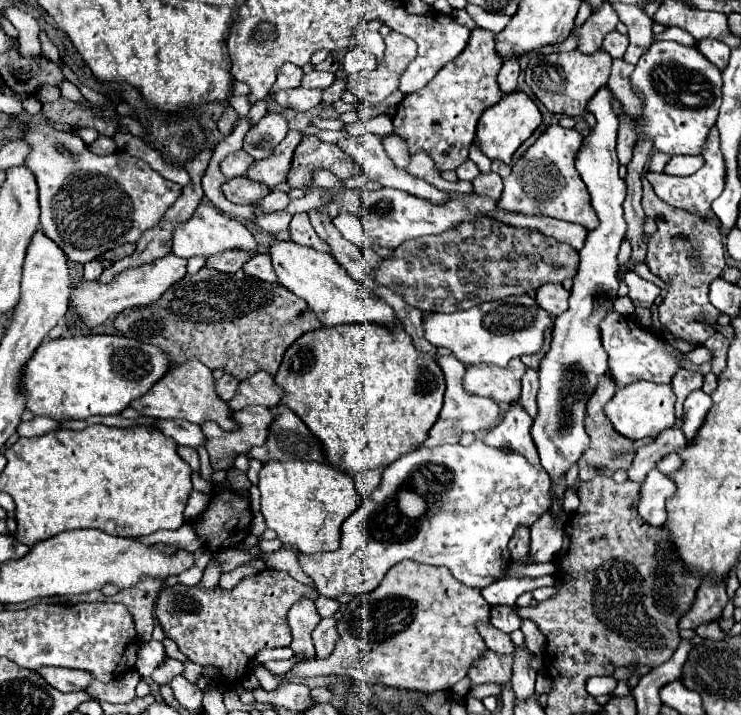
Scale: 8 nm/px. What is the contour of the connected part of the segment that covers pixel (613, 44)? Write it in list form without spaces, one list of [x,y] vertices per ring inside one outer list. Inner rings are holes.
[[[615,30],[615,32],[609,32],[609,34],[603,38],[603,46],[601,46],[601,48],[603,48],[605,52],[609,52],[613,58],[623,58],[627,46],[629,46],[627,36],[623,36],[623,34],[619,34],[619,32]]]

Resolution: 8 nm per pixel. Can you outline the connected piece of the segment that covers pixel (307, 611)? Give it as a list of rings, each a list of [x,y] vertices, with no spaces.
[[[309,598],[297,600],[291,610],[289,610],[289,626],[293,632],[293,642],[291,646],[313,646],[311,640],[311,630],[319,624],[319,614],[315,608],[315,602]]]

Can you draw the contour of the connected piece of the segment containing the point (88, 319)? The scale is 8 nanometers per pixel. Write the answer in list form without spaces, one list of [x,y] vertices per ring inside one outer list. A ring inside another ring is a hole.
[[[169,254],[161,260],[119,272],[109,284],[101,284],[97,280],[95,282],[87,282],[87,280],[75,282],[69,292],[69,308],[73,310],[75,318],[79,322],[83,322],[87,328],[97,328],[107,318],[113,318],[127,308],[139,308],[139,306],[153,304],[157,298],[161,298],[163,290],[167,290],[173,282],[177,282],[179,278],[185,276],[185,266],[187,266],[185,258],[177,258],[177,256]]]

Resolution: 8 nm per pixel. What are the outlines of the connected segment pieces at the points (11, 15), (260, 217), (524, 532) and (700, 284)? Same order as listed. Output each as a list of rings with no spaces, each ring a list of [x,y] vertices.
[[[15,6],[3,8],[1,14],[19,30],[19,44],[21,44],[21,52],[25,56],[37,56],[41,52],[41,44],[39,44],[39,24],[37,20],[29,14],[23,12]]]
[[[285,210],[281,212],[273,212],[273,214],[261,214],[261,212],[255,212],[257,216],[257,226],[261,226],[263,230],[267,230],[269,234],[277,234],[277,232],[283,232],[289,228],[289,222],[291,222],[291,214],[287,214]]]
[[[517,528],[509,540],[509,552],[513,562],[523,562],[529,552],[529,528]]]
[[[641,176],[643,182],[643,210],[645,216],[655,220],[657,232],[649,238],[647,248],[647,260],[645,264],[649,270],[659,276],[663,282],[669,284],[669,290],[665,292],[663,302],[659,304],[659,320],[661,324],[675,336],[701,346],[711,334],[715,334],[715,328],[709,324],[701,324],[695,320],[697,314],[705,314],[711,322],[717,322],[719,310],[715,310],[709,302],[709,284],[721,276],[725,268],[725,250],[721,244],[721,228],[717,220],[713,218],[701,218],[697,214],[691,214],[681,208],[673,208],[657,198],[653,194],[653,188],[649,186],[647,178]]]

